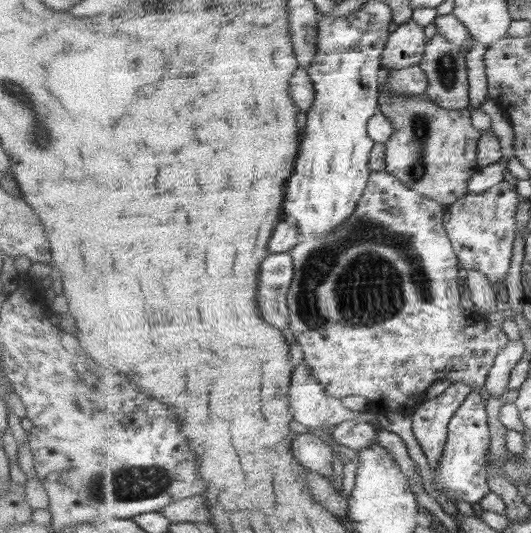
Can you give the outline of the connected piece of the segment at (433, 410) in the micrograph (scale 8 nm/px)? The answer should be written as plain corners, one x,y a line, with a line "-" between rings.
455,382
455,384
449,385
439,396
433,399
426,399
412,415
415,437
417,437
417,441
421,444
421,447
423,447
425,455
423,463
426,467
429,485
432,485
432,481
434,481
434,474
436,474
443,457
443,452
446,450
451,418
453,418
455,412
461,408
463,402
467,400
467,397
473,391
474,389
471,384

